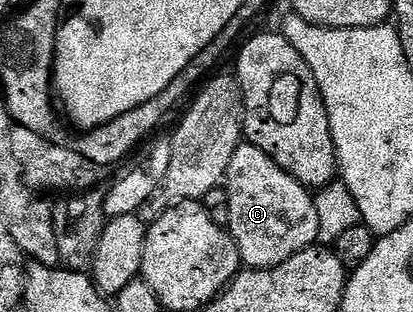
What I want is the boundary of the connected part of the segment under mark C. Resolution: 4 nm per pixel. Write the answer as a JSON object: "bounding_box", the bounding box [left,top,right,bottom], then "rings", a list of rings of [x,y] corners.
{"bounding_box":[224,142,320,268],"rings":[[[242,142],[236,149],[236,153],[232,153],[232,161],[226,170],[224,190],[228,197],[226,206],[228,230],[236,241],[242,262],[247,268],[275,267],[288,261],[288,257],[315,246],[319,242],[320,217],[316,213],[311,188],[304,186],[299,179],[292,177],[284,169],[280,169],[280,165],[276,165],[276,161],[268,157],[268,153],[264,153],[258,147],[253,147],[250,142]]]}

